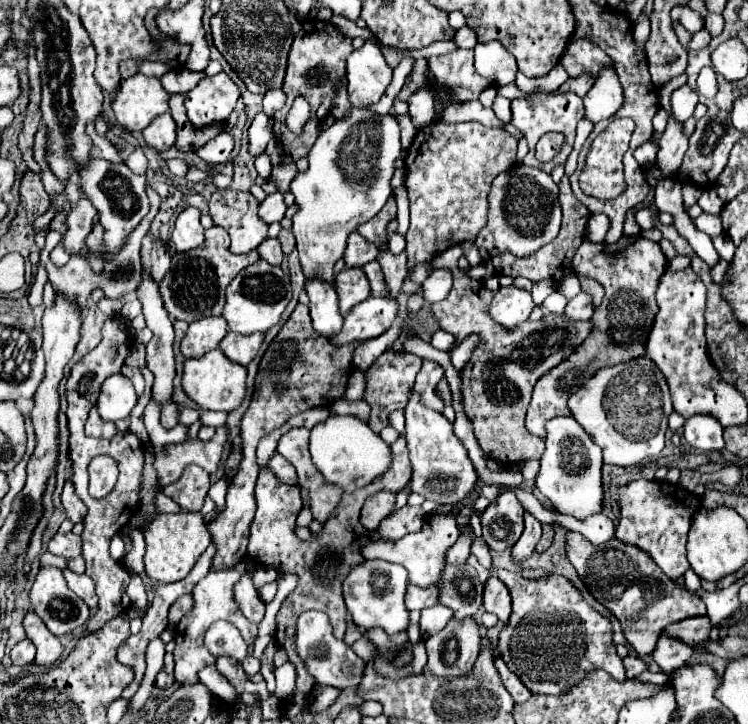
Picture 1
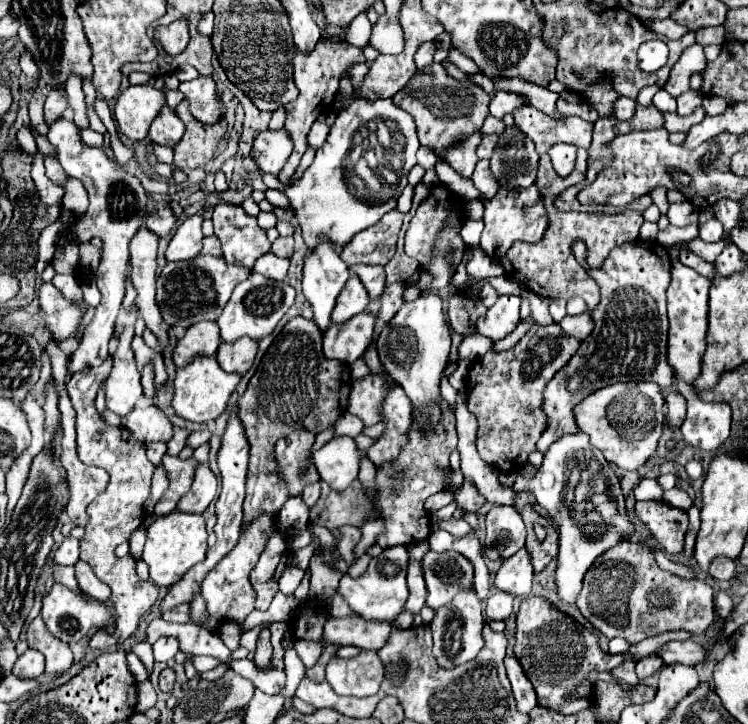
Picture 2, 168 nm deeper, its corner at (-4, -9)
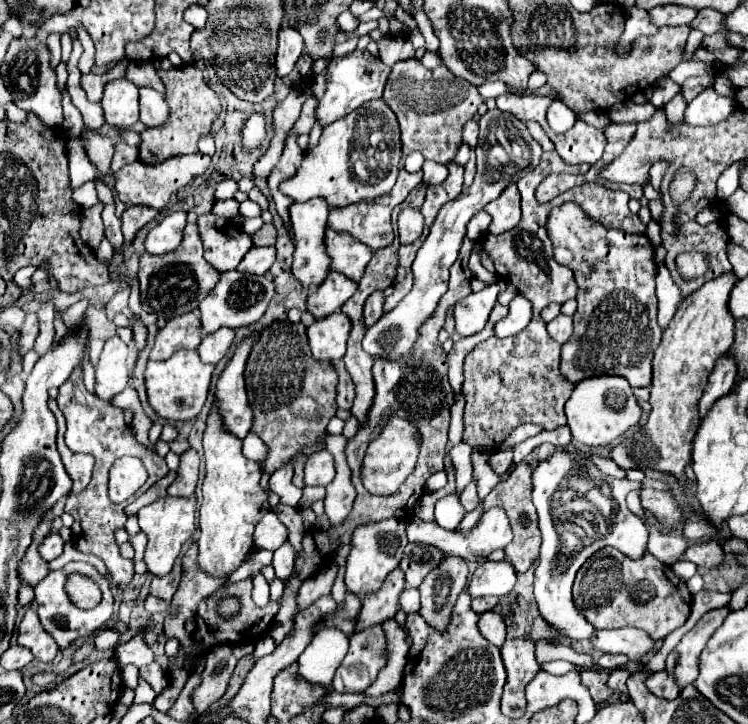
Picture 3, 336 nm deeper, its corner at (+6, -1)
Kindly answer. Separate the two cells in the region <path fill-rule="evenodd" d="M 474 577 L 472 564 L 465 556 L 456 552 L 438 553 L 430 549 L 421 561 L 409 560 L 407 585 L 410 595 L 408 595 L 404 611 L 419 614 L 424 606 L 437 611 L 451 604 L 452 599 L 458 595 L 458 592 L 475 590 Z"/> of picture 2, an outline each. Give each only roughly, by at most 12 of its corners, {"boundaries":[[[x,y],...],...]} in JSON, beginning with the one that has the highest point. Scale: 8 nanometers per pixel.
{"boundaries":[[[430,549],[421,562],[432,610],[475,590],[465,556]],[[409,560],[410,595],[404,611],[419,614],[426,604],[422,562]]]}

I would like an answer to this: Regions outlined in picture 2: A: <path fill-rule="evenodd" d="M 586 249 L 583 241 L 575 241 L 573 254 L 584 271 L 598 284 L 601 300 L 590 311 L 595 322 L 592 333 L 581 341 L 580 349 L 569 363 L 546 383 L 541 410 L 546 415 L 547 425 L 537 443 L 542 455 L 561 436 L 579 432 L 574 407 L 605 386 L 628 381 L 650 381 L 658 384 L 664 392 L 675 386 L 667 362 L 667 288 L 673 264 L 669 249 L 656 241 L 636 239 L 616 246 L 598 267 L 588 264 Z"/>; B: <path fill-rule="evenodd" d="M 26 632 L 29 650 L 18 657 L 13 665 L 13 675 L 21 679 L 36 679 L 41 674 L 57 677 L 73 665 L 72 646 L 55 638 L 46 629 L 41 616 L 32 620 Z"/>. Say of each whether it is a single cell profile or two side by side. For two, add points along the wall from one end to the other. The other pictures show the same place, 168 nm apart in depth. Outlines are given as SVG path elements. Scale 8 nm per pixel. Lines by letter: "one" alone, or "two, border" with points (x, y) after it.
A: one
B: two, border (30, 649), (35, 649), (44, 656), (45, 671)

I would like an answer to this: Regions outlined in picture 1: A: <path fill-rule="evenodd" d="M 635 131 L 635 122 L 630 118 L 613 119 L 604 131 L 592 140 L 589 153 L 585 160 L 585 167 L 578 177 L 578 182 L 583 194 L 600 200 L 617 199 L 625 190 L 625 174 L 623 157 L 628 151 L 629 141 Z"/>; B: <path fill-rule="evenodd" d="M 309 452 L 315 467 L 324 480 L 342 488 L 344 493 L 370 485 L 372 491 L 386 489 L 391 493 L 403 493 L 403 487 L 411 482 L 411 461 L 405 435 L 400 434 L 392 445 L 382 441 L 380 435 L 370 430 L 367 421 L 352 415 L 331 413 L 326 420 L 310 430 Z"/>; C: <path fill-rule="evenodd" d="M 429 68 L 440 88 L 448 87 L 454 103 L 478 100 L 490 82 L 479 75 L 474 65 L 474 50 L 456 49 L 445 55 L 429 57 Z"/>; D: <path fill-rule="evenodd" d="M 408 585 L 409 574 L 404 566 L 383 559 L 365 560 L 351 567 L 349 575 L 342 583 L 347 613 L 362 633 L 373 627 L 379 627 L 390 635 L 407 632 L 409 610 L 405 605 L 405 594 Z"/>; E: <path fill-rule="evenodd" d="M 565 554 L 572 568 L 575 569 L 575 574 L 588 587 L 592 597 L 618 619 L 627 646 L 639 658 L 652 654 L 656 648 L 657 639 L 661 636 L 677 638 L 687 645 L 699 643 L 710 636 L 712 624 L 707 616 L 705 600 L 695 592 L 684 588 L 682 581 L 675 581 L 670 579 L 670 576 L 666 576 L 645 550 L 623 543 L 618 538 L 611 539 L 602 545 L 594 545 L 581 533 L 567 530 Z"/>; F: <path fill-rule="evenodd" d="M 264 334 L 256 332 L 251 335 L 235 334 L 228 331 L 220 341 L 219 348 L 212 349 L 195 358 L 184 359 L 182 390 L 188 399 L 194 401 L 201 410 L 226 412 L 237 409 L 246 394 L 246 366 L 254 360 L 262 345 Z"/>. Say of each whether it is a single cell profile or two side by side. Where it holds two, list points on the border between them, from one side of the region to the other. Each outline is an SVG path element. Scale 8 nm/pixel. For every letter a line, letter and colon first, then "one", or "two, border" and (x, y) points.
A: one
B: two, border (390, 445), (389, 466), (371, 482)
C: one
D: one
E: two, border (706, 615), (691, 616), (673, 622), (660, 633), (661, 635)
F: two, border (219, 347), (231, 361), (245, 366)

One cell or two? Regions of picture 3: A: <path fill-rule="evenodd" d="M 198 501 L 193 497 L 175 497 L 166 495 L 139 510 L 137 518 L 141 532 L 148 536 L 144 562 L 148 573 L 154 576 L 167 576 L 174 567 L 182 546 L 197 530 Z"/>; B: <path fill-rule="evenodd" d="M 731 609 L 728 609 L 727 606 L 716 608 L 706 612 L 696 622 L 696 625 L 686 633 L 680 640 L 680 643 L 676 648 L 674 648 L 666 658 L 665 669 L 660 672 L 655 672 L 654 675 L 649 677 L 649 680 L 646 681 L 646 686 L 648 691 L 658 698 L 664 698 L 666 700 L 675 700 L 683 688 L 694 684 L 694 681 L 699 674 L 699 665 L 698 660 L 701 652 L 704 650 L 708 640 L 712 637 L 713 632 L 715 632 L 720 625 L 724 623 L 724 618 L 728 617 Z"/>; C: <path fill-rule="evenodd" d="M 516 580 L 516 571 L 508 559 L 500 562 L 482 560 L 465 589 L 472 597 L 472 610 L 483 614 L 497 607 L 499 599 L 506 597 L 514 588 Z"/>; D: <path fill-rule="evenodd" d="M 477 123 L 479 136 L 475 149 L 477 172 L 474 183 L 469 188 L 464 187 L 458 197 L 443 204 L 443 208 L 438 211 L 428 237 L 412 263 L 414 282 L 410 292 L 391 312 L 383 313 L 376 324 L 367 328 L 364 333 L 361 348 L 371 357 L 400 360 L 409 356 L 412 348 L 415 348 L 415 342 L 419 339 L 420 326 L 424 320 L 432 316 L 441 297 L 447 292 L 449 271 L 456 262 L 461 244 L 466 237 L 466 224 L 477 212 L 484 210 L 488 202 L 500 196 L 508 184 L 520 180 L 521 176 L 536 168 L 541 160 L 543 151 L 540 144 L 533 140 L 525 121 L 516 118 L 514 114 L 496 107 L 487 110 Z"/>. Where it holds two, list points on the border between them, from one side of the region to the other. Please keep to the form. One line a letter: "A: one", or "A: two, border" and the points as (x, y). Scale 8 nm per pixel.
A: one
B: two, border (664, 669), (673, 677), (680, 691)
C: two, border (499, 598), (493, 595), (483, 595), (472, 599)
D: one

